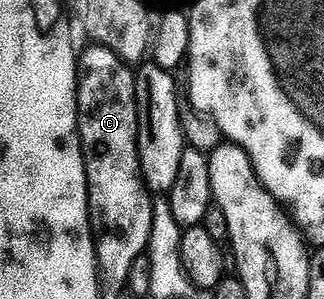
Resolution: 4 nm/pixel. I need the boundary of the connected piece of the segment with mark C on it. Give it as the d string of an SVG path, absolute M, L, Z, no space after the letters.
M95 44L89 47L78 58L82 77L76 91L78 133L88 173L88 209L90 218L104 218L104 222L108 222L108 230L112 230L108 238L116 242L116 250L108 250L108 254L112 254L116 262L128 262L128 254L143 255L147 251L154 224L154 198L144 183L144 173L140 171L140 109L136 103L136 74L133 67L123 62L110 48Z

